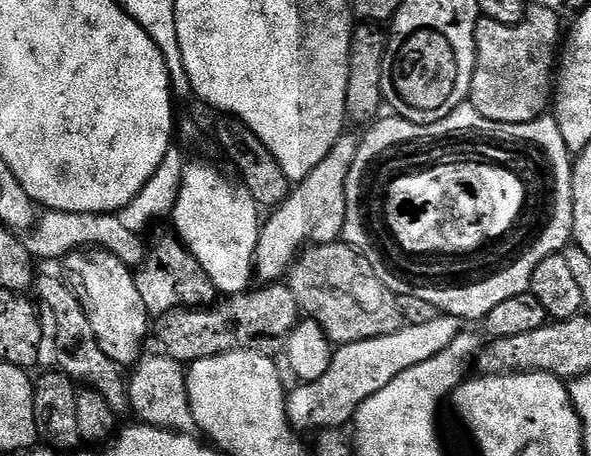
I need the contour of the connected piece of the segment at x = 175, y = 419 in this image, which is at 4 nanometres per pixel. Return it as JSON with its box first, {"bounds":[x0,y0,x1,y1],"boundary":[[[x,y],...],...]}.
{"bounds":[127,354,198,433],"boundary":[[[164,354],[156,355],[150,360],[142,359],[132,369],[133,377],[131,375],[128,377],[127,391],[132,415],[137,415],[136,419],[140,423],[152,424],[155,428],[166,428],[168,432],[196,433],[198,426],[195,414],[191,414],[186,365]]]}

